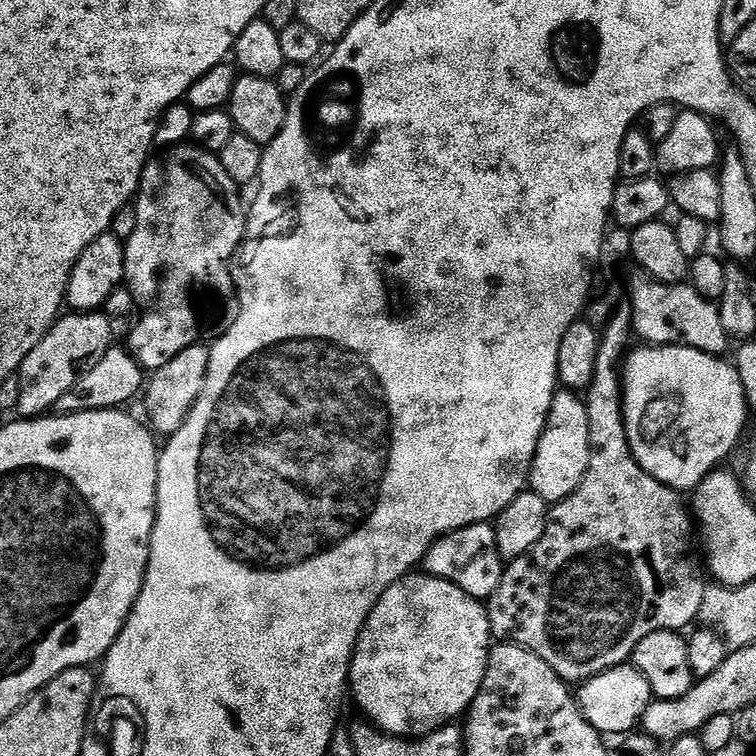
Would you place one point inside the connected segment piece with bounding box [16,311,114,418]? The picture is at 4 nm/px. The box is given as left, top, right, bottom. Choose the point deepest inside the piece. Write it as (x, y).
(73, 344)

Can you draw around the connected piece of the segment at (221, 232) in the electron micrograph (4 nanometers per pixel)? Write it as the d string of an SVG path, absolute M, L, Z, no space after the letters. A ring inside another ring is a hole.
M181 146L165 151L157 160L156 157L149 159L148 165L144 167L144 173L140 176L140 190L134 197L136 209L134 234L130 234L130 238L124 245L124 279L126 286L134 294L138 309L136 323L133 324L131 332L126 337L126 347L132 353L132 357L139 362L141 368L155 370L166 366L166 362L170 362L170 358L178 358L178 354L182 354L182 350L207 341L208 335L211 337L213 334L219 333L233 319L238 308L238 301L236 284L232 281L232 257L235 256L240 244L244 241L246 227L246 204L240 201L240 192L241 189L232 181L230 174L226 174L226 170L222 170L219 155L203 152L201 148L195 146Z

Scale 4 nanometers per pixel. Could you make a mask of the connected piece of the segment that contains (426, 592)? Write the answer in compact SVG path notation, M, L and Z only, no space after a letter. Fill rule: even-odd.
M409 574L403 576L398 582L394 582L378 598L378 602L370 610L370 614L364 623L364 629L360 631L360 637L356 643L356 649L352 655L352 664L348 667L348 684L350 685L350 696L356 699L358 707L364 711L363 719L375 728L380 728L384 732L389 732L392 736L402 736L405 738L415 738L417 736L426 736L430 732L436 732L439 728L451 725L459 721L467 713L469 706L474 702L478 690L482 686L482 678L486 674L488 665L488 654L492 651L494 637L490 630L488 621L487 607L481 601L470 598L458 586L446 582L442 578L434 578L427 574Z

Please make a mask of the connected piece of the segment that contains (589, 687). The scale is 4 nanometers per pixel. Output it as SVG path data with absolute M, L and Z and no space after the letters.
M631 663L620 664L616 668L592 676L583 681L579 688L575 693L575 698L586 722L590 722L590 726L594 726L594 730L598 730L605 737L620 738L631 733L635 729L632 727L635 724L637 727L643 721L646 710L654 699L650 690L650 682L646 682L643 674Z

